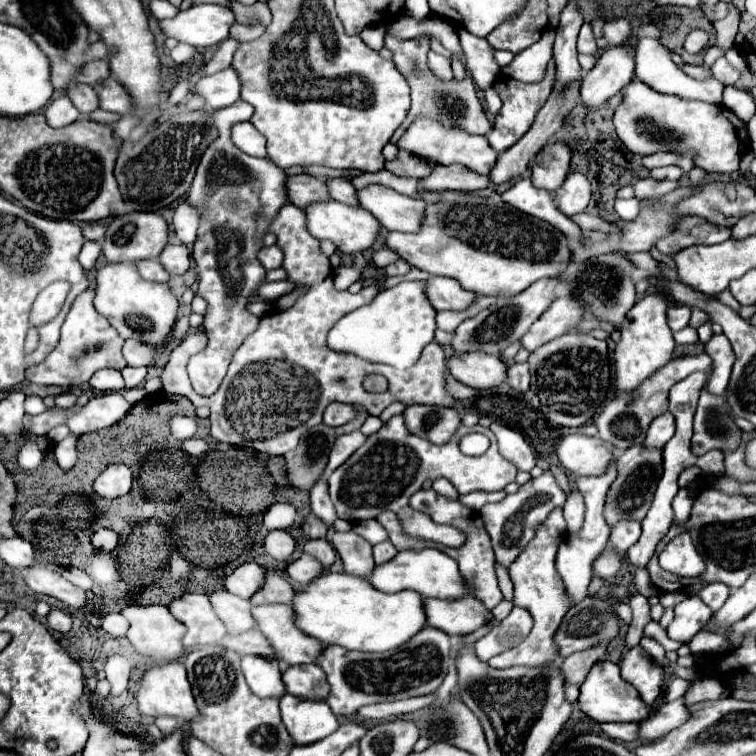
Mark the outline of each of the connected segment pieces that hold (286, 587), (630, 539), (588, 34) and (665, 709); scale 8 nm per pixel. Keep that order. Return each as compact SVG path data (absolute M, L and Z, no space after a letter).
M269 572L267 574L267 580L265 580L265 586L251 598L251 604L253 606L259 606L259 604L291 604L293 602L293 586L281 578L279 574L275 572Z
M627 518L627 520L617 522L617 524L611 528L611 538L609 538L609 542L611 542L621 554L625 554L625 550L629 550L629 548L637 542L639 536L641 536L641 526L639 526L639 522Z
M585 22L581 26L581 32L579 32L579 40L577 40L577 50L581 54L597 54L597 44L595 44L595 36L593 36L593 30L591 26Z
M683 700L669 702L661 706L659 710L655 710L647 720L639 722L639 738L649 740L649 742L657 740L669 734L671 730L675 730L677 726L681 726L687 718L689 718L689 710L683 704Z

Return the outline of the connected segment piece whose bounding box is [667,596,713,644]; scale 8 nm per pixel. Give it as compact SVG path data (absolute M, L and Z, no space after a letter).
M689 596L681 604L677 604L675 620L667 628L667 634L671 640L687 644L707 624L707 620L711 616L713 616L713 612L709 610L709 606L705 606L701 602L699 596Z

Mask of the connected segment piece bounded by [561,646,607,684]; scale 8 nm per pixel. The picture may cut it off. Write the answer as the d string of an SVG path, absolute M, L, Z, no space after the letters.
M593 646L593 650L581 650L577 654L567 656L561 666L565 682L567 684L583 684L591 666L603 660L605 650L607 650L607 646Z

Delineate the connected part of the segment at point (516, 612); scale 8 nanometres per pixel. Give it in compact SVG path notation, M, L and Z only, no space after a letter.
M515 606L511 610L511 614L505 620L501 620L497 626L493 626L491 632L485 634L481 640L477 640L475 646L473 646L475 656L481 662L487 662L489 658L493 658L493 656L521 644L529 636L529 632L533 628L533 618L525 608Z

